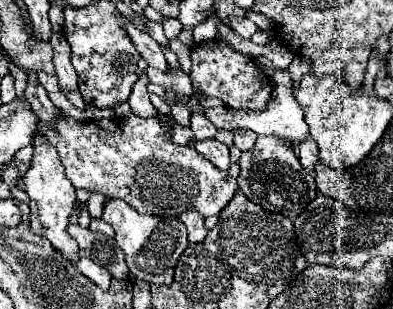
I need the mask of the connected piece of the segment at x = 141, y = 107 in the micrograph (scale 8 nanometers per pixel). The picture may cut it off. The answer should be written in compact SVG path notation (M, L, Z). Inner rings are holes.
M145 73L139 75L137 83L133 85L133 93L129 97L129 105L131 105L131 111L143 119L147 117L155 117L163 123L163 129L169 131L169 117L165 117L163 113L159 113L151 101L149 101L149 91L147 91L147 85L149 85L149 77Z

